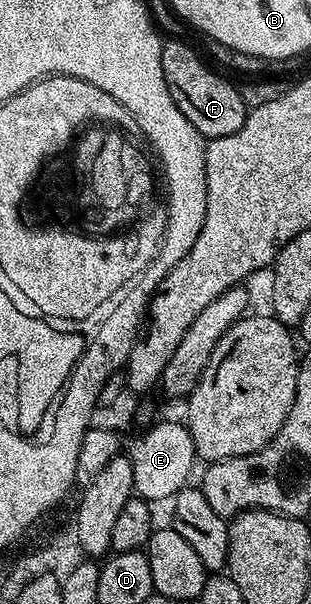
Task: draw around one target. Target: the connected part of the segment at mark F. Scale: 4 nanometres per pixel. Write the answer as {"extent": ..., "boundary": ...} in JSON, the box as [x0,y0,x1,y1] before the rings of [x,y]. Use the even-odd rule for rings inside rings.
{"extent":[161,38,247,138],"boundary":[[[169,38],[161,45],[163,78],[167,82],[167,90],[171,90],[171,98],[175,98],[175,106],[183,110],[187,122],[191,122],[201,136],[212,138],[235,134],[247,115],[240,91],[232,88],[219,73],[212,72],[184,42],[181,38]]]}

